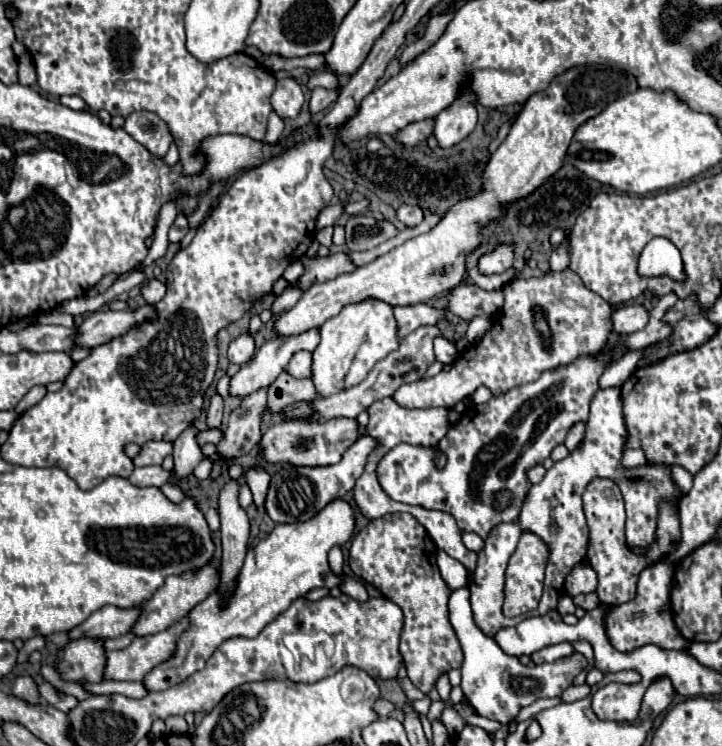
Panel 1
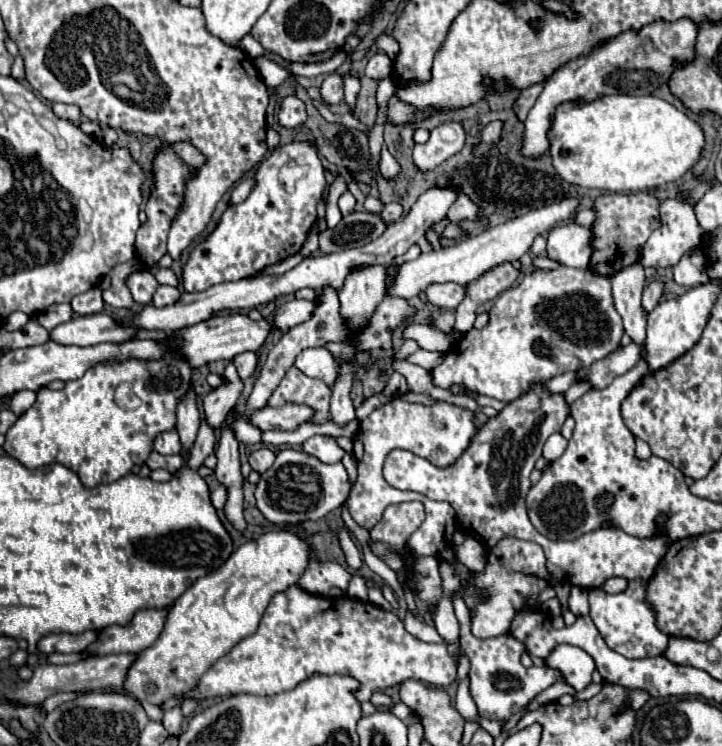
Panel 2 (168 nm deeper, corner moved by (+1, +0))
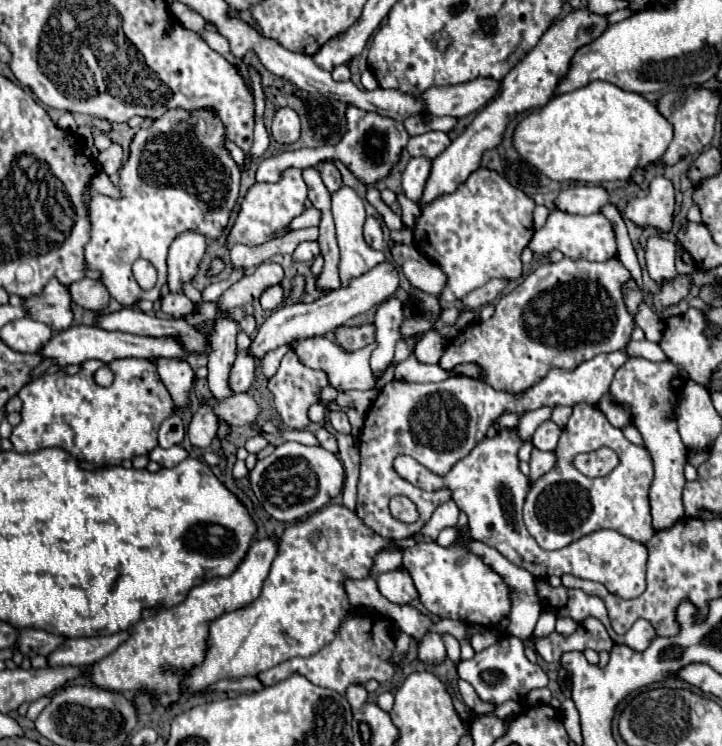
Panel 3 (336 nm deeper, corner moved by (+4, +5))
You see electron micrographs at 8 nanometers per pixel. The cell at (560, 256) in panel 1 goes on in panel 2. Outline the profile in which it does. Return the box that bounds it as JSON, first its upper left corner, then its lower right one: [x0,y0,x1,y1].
[547,222,593,268]

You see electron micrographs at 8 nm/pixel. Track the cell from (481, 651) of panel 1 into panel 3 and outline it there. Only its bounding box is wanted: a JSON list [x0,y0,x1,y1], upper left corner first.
[458,635,548,705]

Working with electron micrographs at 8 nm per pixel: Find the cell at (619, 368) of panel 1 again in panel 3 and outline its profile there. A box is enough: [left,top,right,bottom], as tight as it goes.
[518,405,554,441]

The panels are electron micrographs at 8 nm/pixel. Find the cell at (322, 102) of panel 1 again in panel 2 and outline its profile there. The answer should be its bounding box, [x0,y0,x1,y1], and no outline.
[321,74,343,104]

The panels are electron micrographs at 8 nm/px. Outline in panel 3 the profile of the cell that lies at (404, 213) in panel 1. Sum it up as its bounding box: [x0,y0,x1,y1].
[364,217,386,249]

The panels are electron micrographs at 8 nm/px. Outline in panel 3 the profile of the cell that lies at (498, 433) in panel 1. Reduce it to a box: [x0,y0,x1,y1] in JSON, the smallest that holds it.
[394,427,648,599]

